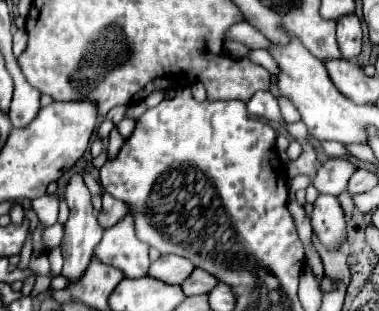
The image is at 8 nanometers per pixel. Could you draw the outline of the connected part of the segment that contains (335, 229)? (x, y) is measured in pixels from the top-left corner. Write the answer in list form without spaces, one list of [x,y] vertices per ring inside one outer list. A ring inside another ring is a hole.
[[[318,195],[312,211],[312,229],[314,231],[332,231],[332,249],[336,249],[346,237],[344,211],[336,197]]]

